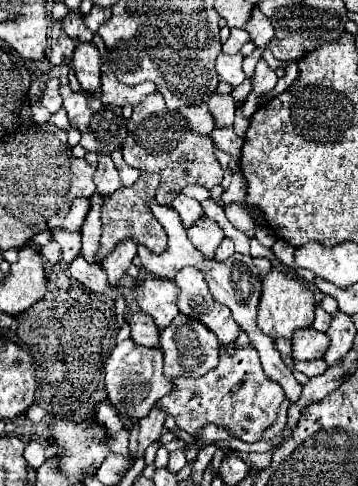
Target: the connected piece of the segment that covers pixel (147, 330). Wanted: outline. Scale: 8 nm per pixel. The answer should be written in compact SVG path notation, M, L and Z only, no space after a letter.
M137 312L129 318L131 338L141 346L159 346L159 328L155 326L153 318L145 312Z

